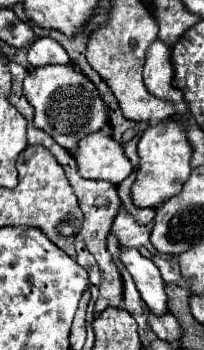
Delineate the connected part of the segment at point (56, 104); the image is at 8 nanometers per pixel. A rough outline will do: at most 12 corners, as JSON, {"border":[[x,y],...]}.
{"border":[[73,65],[23,81],[35,127],[69,153],[109,119],[95,85]]}

